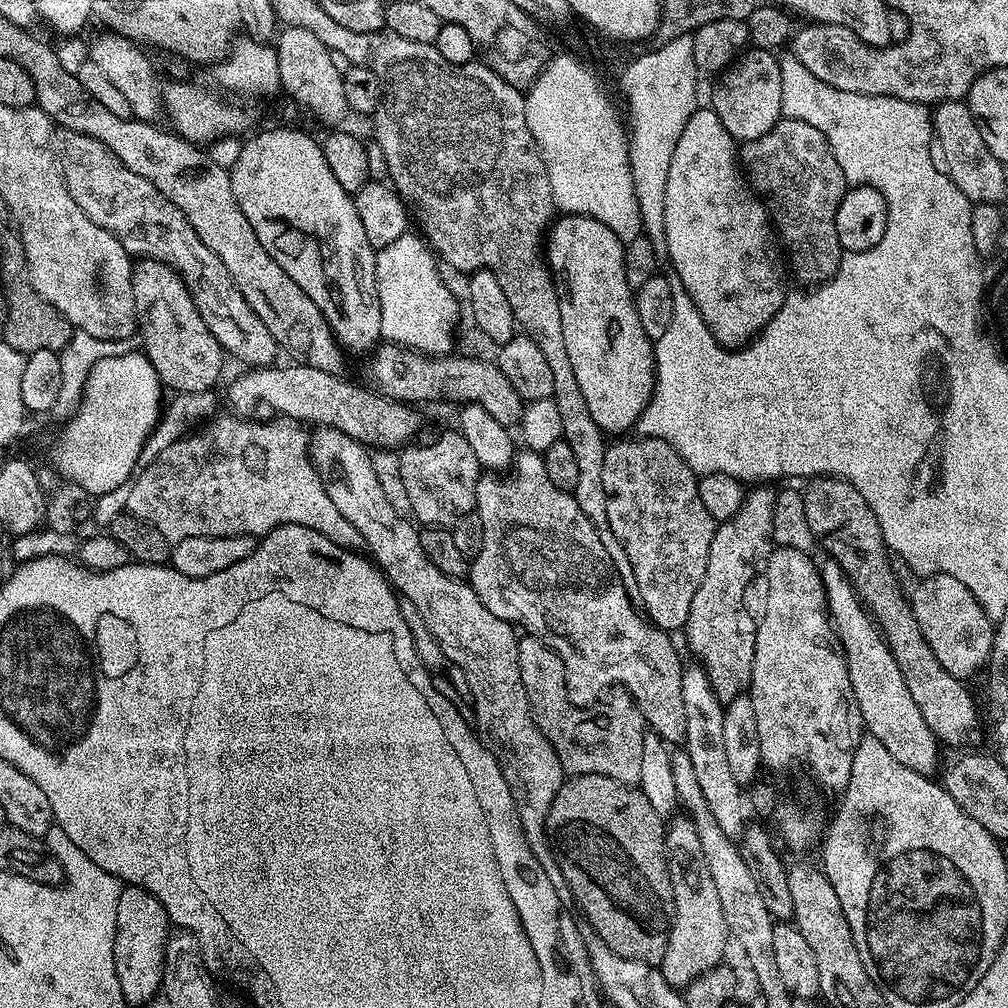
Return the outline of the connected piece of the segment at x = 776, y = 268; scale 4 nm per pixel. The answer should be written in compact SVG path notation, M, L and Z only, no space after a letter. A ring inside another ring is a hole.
M711 106L697 107L686 122L674 158L670 158L670 175L666 178L666 259L672 263L675 279L682 282L686 294L698 306L708 329L725 348L741 347L759 336L782 306L786 295L786 264L778 247L778 237L763 200L750 187L738 163L738 144L722 126Z

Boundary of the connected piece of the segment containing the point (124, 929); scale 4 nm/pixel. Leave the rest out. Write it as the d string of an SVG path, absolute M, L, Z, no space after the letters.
M124 886L118 898L118 926L114 942L114 962L118 982L129 1006L148 1004L161 991L164 982L164 955L170 921L162 902L144 888Z

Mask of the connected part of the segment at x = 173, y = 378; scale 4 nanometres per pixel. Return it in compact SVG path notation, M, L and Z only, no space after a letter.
M137 259L132 266L134 306L142 351L154 366L161 385L173 393L211 392L224 372L226 353L218 338L210 334L190 290L168 264L157 260Z

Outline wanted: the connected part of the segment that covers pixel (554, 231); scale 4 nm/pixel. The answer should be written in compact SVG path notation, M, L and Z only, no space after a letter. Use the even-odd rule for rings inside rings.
M561 215L553 219L546 233L546 263L556 281L560 299L566 354L570 354L570 366L574 366L574 378L578 378L578 390L582 390L582 398L586 398L590 418L594 418L605 434L624 434L627 428L635 429L636 419L646 410L656 385L654 341L642 330L642 322L638 322L634 291L627 285L623 269L625 245L610 226L589 216Z

